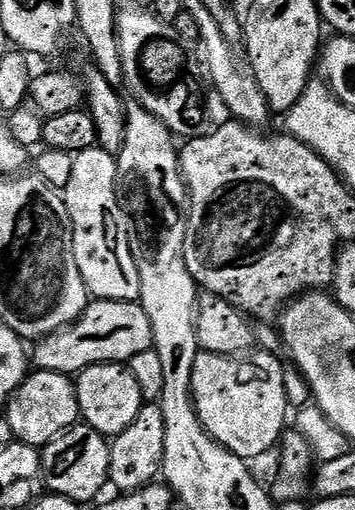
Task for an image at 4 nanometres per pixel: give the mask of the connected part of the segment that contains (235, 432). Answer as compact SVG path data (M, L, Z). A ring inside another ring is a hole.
M200 351L191 379L191 396L205 430L234 456L248 462L276 447L289 424L283 364L277 357L259 351L238 356Z

